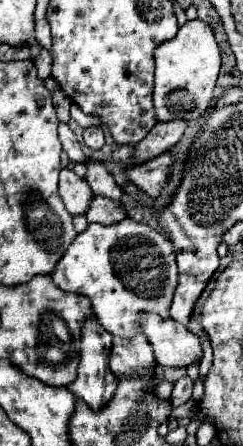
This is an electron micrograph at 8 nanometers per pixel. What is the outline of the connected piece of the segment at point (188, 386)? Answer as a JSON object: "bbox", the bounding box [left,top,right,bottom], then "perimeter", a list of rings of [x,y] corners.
{"bbox":[170,375,192,405],"perimeter":[[[186,375],[186,377],[180,377],[174,383],[174,391],[172,391],[170,403],[172,405],[182,405],[182,403],[190,401],[190,397],[192,397],[192,379]]]}

